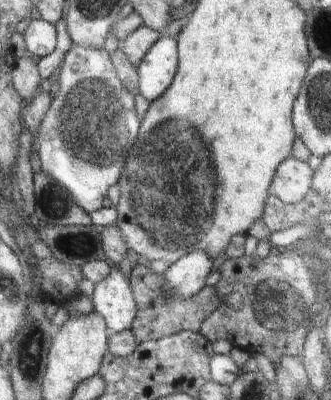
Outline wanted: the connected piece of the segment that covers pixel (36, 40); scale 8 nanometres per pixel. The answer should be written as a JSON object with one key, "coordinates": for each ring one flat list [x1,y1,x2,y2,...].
{"coordinates":[[38,17,24,26,25,49,27,54,38,60,50,54,56,46,56,30,53,24]]}

